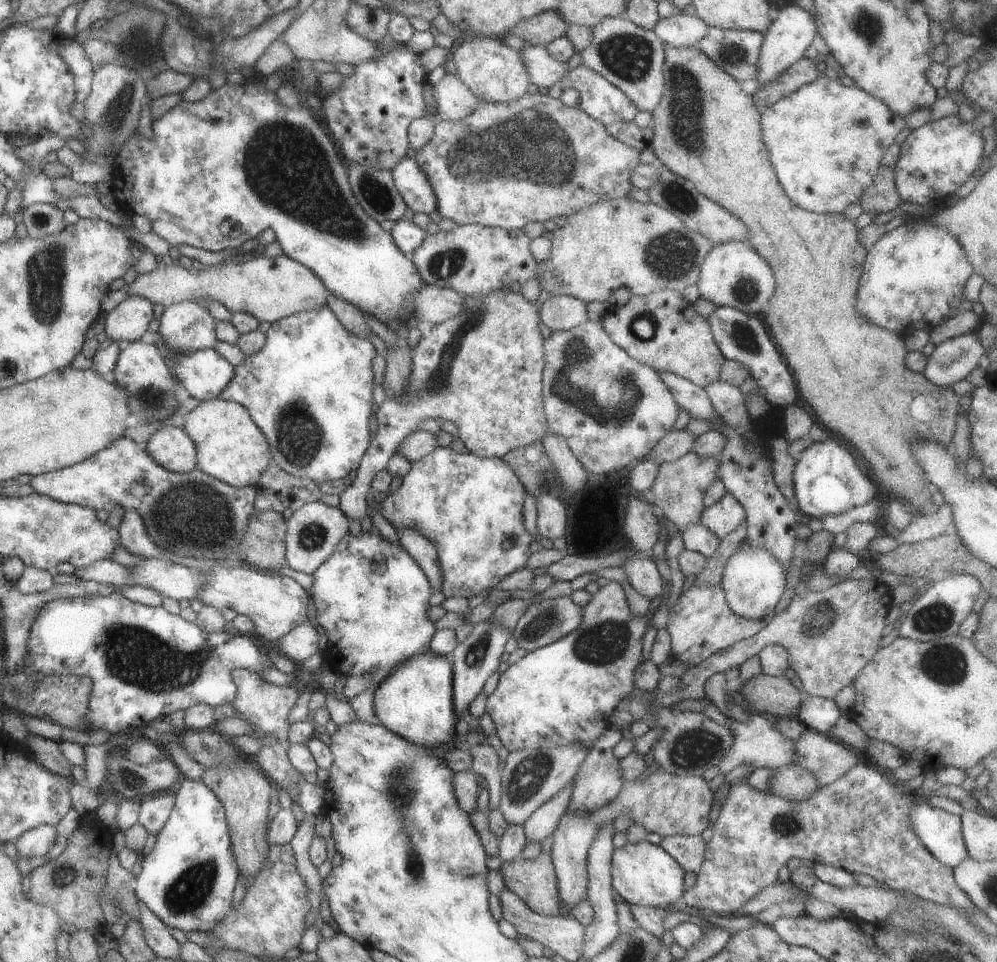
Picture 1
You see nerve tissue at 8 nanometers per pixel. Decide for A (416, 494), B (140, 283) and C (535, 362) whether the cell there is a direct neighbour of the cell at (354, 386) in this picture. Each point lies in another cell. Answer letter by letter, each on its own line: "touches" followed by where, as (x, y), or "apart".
A: apart
B: touches (298, 312)
C: touches (362, 453)

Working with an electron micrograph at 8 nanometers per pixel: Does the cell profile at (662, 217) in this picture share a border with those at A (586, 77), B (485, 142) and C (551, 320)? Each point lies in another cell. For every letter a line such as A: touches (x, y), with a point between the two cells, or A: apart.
A: apart
B: touches (596, 201)
C: touches (571, 296)

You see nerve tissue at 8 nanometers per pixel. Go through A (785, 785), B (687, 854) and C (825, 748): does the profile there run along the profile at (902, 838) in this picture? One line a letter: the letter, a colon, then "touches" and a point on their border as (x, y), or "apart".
A: touches (792, 798)
B: touches (702, 858)
C: touches (840, 775)

